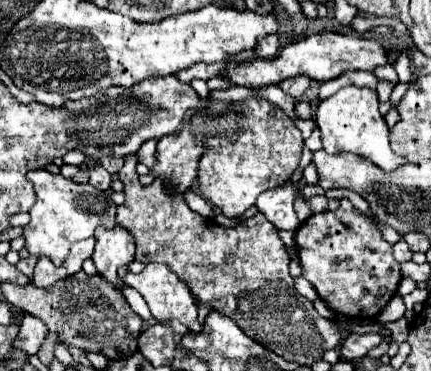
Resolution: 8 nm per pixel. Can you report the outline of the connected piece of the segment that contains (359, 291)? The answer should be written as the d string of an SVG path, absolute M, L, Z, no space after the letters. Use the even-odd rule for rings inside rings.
M347 198L335 212L309 216L295 232L295 248L307 278L319 298L337 314L349 318L373 318L397 294L401 266L393 258L393 246L381 238L375 224Z

